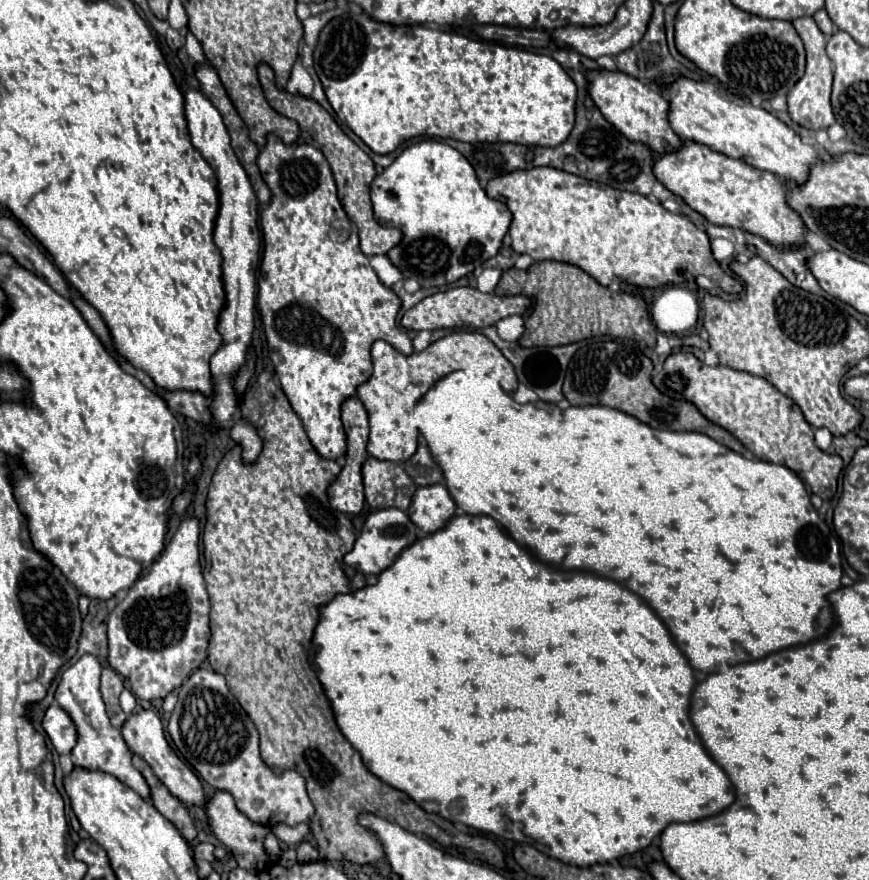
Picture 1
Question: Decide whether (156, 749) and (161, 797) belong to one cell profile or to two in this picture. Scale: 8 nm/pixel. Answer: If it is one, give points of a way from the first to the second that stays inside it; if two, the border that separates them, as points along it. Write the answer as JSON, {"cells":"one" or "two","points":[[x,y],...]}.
{"cells":"two","points":[[133,754],[139,755],[144,759],[156,774],[156,777],[172,792],[172,795],[175,795],[188,807]]}

